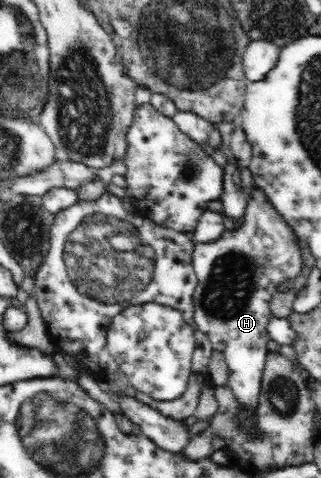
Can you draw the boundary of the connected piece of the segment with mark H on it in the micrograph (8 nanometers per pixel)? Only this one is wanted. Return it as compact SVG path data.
M255 187L250 193L241 226L223 232L215 241L196 242L192 251L192 264L198 279L195 291L191 293L193 320L199 329L207 334L214 350L225 357L229 369L228 386L247 412L257 407L264 368L270 355L267 342L271 338L267 327L273 315L269 310L269 302L275 293L279 293L281 283L293 281L301 275L301 269L305 268L301 261L301 248L295 243L295 236L293 228L275 211L263 191Z

